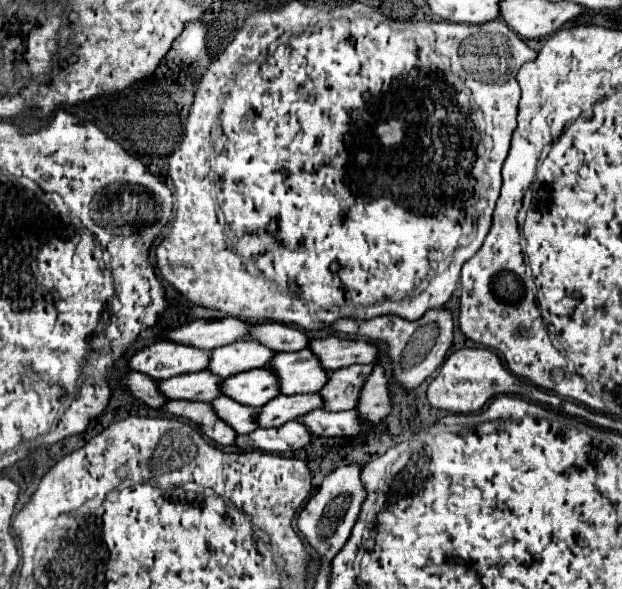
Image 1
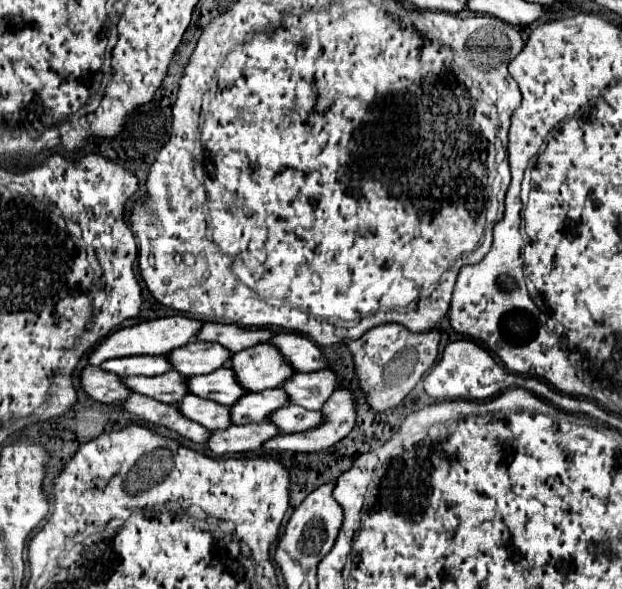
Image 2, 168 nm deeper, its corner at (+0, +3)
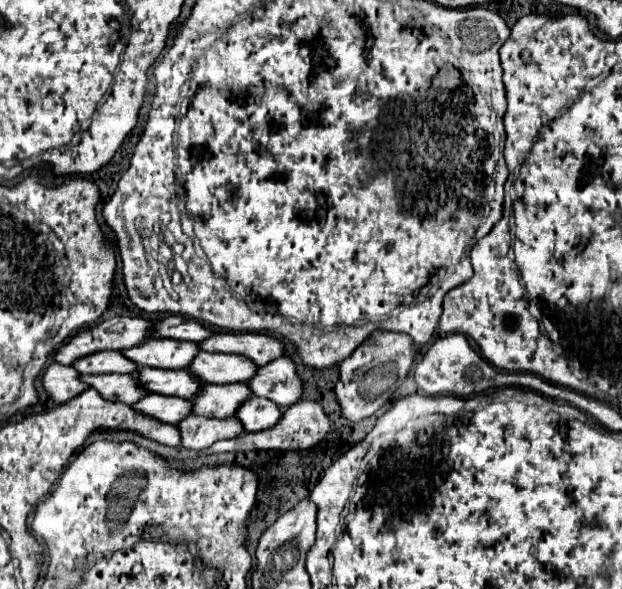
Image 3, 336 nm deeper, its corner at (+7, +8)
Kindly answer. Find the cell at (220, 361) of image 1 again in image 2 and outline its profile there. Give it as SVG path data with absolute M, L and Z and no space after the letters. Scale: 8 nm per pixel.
M191 341L189 345L171 351L167 357L179 373L195 377L213 373L215 369L227 365L227 357L231 357L231 351L211 341Z

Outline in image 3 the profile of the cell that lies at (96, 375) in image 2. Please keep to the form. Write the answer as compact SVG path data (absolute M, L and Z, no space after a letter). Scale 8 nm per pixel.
M56 362L46 368L42 376L42 386L56 404L64 404L66 400L88 388L78 380L78 372L72 366L62 366Z

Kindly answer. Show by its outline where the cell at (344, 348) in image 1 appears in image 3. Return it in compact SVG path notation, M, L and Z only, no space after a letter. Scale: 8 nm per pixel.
M212 334L208 340L200 342L200 350L204 352L224 352L224 354L240 354L252 360L256 366L264 366L270 360L282 356L284 346L280 340L266 334Z

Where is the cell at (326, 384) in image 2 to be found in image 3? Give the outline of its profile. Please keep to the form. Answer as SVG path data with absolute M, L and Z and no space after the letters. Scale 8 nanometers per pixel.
M276 358L266 366L260 366L256 376L246 382L252 396L272 400L280 410L292 406L302 396L302 384L296 374L296 366L290 358Z

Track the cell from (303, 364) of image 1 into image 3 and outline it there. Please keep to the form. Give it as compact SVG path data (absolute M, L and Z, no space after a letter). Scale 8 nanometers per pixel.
M198 352L196 360L188 366L188 372L206 384L232 384L246 382L256 374L256 364L244 356Z

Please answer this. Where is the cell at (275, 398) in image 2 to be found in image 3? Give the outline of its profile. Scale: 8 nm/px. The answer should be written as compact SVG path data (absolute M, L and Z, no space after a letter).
M204 384L200 392L190 398L192 414L208 418L228 418L250 398L246 384Z

